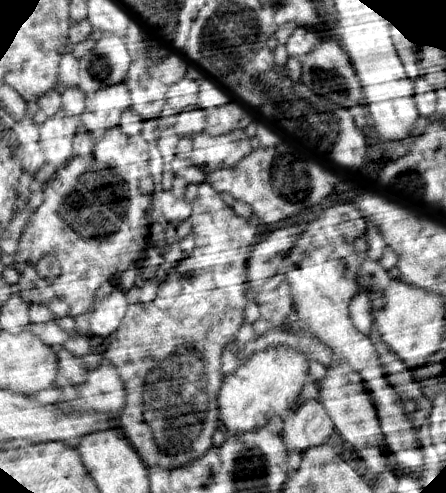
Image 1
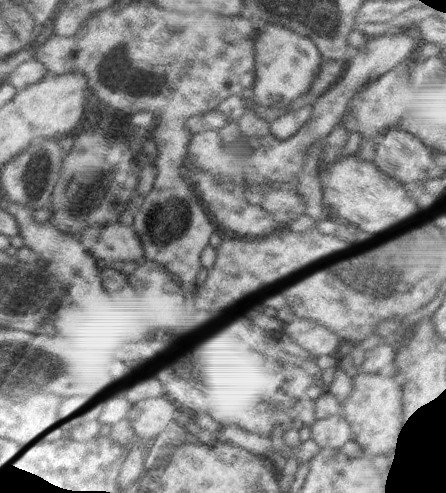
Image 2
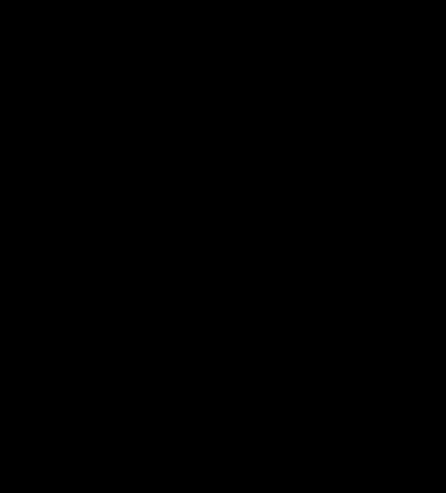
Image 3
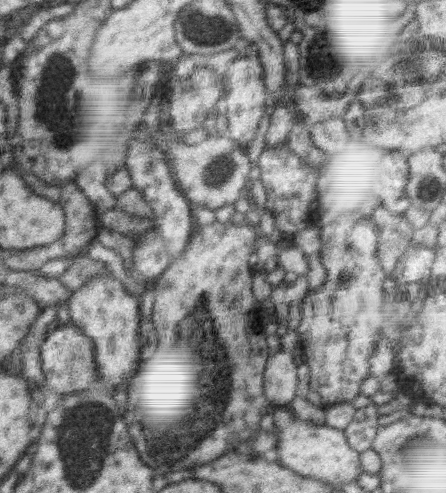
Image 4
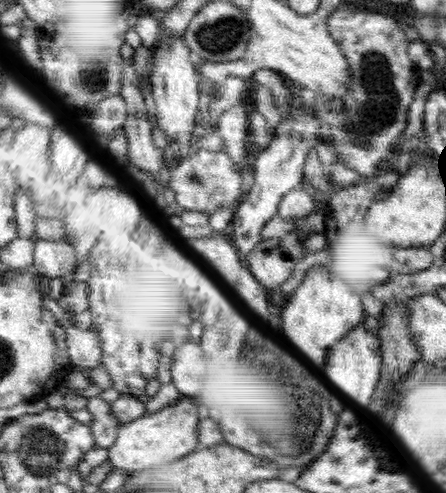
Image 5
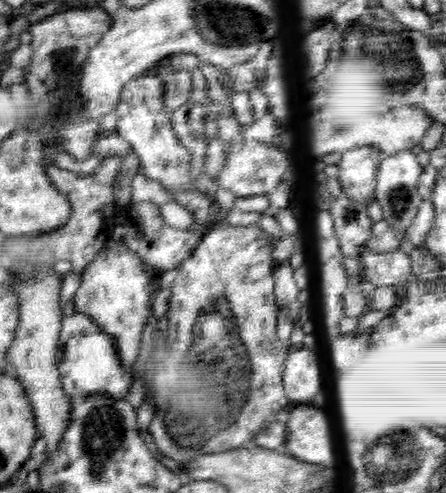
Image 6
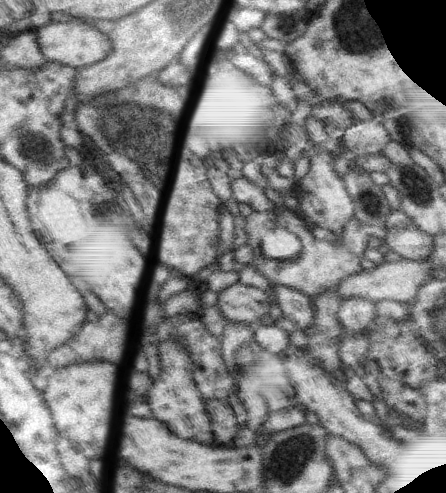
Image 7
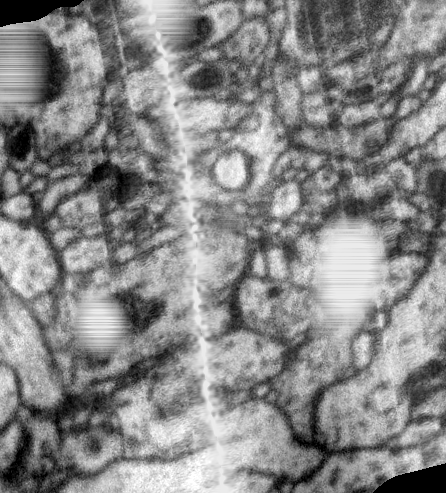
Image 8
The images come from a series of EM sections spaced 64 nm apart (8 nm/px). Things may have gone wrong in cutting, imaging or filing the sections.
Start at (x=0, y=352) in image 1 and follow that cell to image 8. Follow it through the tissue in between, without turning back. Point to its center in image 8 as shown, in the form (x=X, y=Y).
(x=23, y=256)

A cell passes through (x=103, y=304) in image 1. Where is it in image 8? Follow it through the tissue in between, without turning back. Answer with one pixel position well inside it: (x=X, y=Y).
(x=86, y=254)

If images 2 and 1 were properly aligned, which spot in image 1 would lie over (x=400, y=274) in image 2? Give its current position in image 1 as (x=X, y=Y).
(x=157, y=410)

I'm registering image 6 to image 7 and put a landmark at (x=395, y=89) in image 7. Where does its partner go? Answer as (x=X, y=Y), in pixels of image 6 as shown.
(x=442, y=295)

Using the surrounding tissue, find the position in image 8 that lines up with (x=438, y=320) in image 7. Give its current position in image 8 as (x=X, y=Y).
(x=327, y=28)

